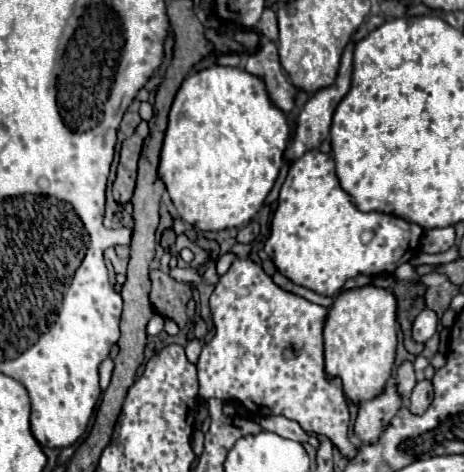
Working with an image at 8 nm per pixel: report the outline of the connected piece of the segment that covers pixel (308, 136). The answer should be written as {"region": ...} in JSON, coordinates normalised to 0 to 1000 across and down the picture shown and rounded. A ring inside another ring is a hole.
{"region":[[[756,85],[748,97],[744,97],[744,110],[735,119],[735,144],[731,144],[731,157],[726,157],[726,169],[718,182],[700,186],[700,191],[688,191],[662,220],[657,229],[644,237],[644,267],[640,267],[640,284],[636,284],[636,301],[623,305],[614,331],[623,339],[636,339],[636,335],[649,335],[657,322],[675,318],[675,314],[688,314],[692,301],[709,288],[709,271],[713,271],[713,250],[718,250],[718,237],[726,229],[726,220],[744,208],[744,199],[752,195],[756,186],[756,157],[761,157],[761,97],[765,89]]]}

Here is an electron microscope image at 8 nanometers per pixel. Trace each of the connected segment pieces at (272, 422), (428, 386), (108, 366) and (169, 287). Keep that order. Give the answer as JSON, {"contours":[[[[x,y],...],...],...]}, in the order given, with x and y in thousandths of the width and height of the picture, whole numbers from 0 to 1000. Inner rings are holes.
{"contours":[[[[575,881],[558,894],[571,911],[593,915],[610,928],[642,934],[647,939],[666,939],[681,951],[688,947],[688,934],[679,922],[662,919],[647,900],[629,890],[619,890],[610,881]]],[[[903,805],[899,809],[899,818],[890,822],[890,835],[886,835],[886,843],[881,843],[881,869],[886,869],[886,877],[912,877],[920,864],[925,864],[925,856],[929,856],[929,835],[933,835],[933,814],[929,814],[929,805]]],[[[231,758],[231,763],[222,763],[218,775],[213,775],[213,792],[218,792],[218,826],[226,826],[226,822],[235,818],[239,788],[244,788],[244,763]]],[[[325,572],[325,648],[330,657],[351,669],[373,678],[386,695],[399,695],[403,686],[403,665],[399,665],[399,644],[416,627],[416,614],[407,602],[386,602],[377,597],[364,581],[347,572]]]]}

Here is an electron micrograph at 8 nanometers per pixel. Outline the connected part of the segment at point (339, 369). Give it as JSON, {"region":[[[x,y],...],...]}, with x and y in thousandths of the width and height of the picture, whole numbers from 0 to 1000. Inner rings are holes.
{"region":[[[782,606],[748,619],[731,619],[722,644],[709,653],[705,682],[696,695],[700,716],[700,788],[709,801],[731,801],[739,814],[739,835],[748,856],[774,860],[808,843],[808,835],[825,835],[825,818],[843,801],[851,771],[851,737],[856,737],[856,640],[843,614]]]}

